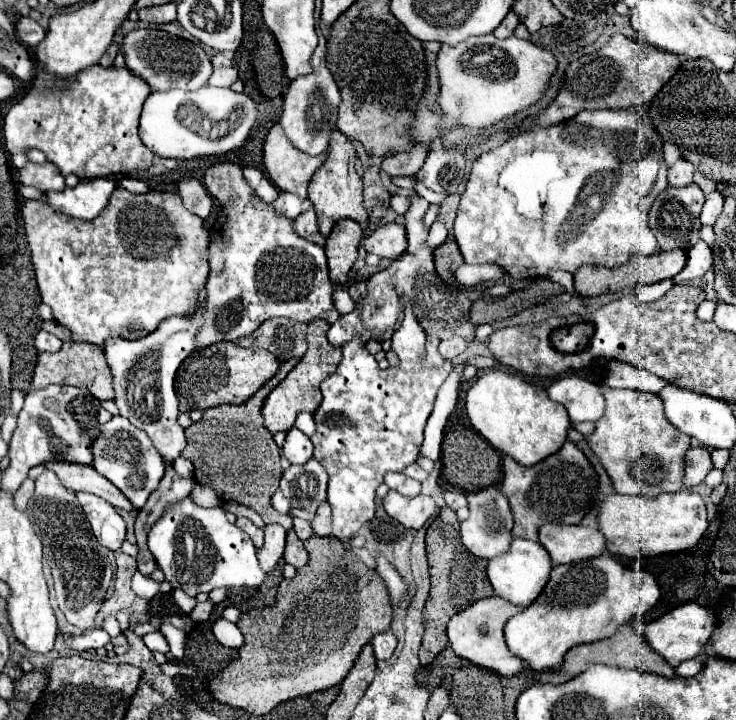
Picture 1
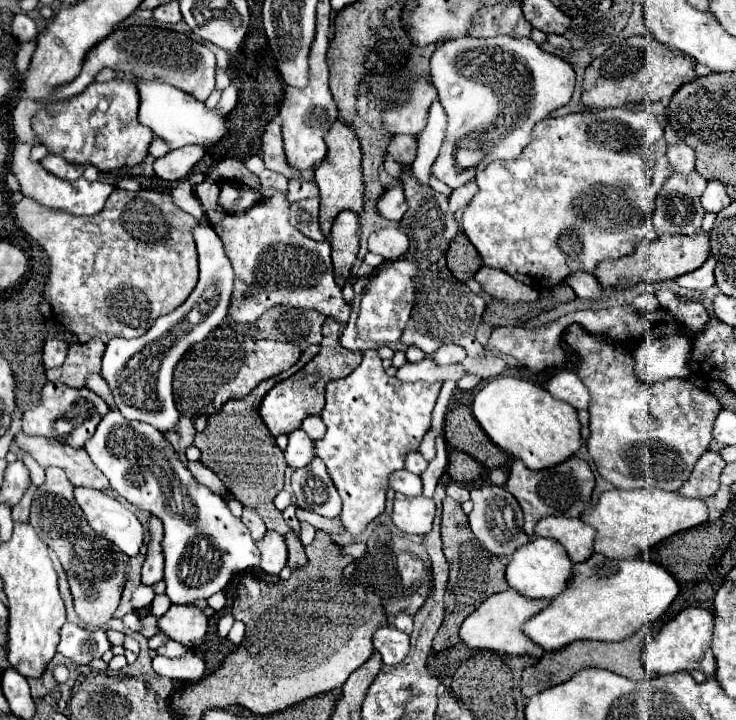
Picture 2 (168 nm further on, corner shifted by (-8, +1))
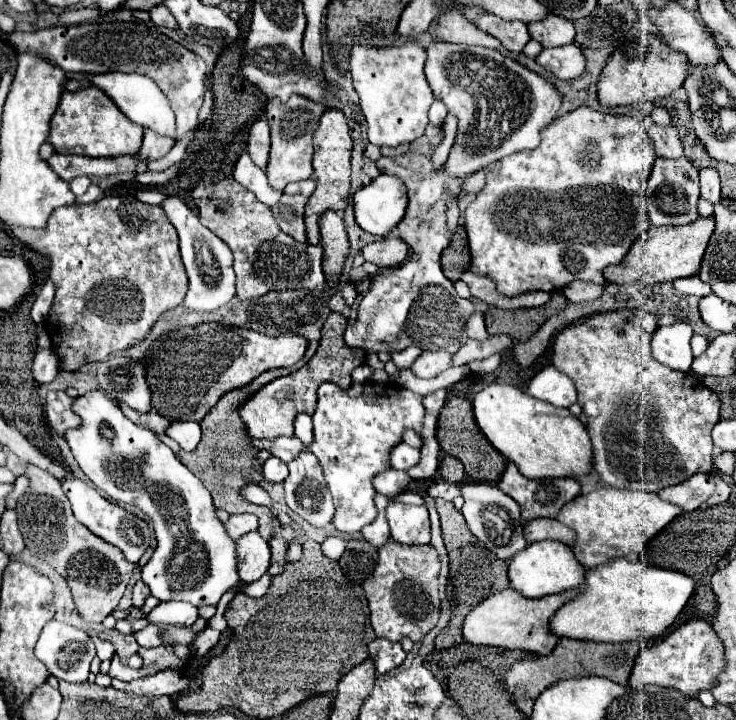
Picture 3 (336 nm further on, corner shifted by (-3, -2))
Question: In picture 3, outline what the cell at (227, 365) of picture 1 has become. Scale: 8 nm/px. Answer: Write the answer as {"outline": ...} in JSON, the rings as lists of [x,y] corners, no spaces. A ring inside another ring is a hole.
{"outline":[[[207,322],[163,334],[143,360],[155,410],[171,422],[201,422],[223,394],[251,384],[261,372],[293,366],[301,360],[305,348],[307,342],[301,336],[269,338],[253,330]],[[209,378],[213,378],[213,382]]]}

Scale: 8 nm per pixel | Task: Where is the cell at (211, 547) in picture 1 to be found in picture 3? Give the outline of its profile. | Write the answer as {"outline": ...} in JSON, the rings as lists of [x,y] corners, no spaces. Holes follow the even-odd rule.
{"outline":[[[101,390],[79,396],[73,404],[83,426],[65,434],[87,478],[117,502],[137,506],[151,518],[157,538],[153,558],[143,566],[143,582],[161,602],[183,600],[195,606],[217,604],[239,582],[237,544],[217,518],[203,482],[153,432],[133,424]]]}

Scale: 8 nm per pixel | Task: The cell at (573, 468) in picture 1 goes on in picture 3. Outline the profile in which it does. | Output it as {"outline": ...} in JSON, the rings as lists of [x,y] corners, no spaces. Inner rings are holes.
{"outline":[[[513,462],[507,464],[499,490],[503,490],[507,496],[511,496],[521,506],[521,520],[523,524],[533,518],[555,518],[557,512],[571,500],[575,500],[581,494],[581,484],[577,478],[547,478],[547,480],[529,480],[523,474],[519,474],[517,466]]]}

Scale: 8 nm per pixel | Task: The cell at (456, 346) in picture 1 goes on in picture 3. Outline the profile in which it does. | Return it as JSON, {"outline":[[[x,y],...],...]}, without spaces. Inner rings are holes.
{"outline":[[[427,350],[427,352],[423,352],[423,354],[413,362],[411,370],[413,370],[419,378],[433,378],[433,376],[445,372],[447,368],[451,368],[451,362],[453,362],[453,354]]]}

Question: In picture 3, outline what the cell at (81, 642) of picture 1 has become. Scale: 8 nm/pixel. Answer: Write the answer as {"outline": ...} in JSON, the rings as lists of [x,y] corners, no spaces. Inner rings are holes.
{"outline":[[[51,620],[39,636],[39,642],[35,646],[35,656],[47,666],[47,670],[55,678],[67,680],[67,682],[83,682],[83,680],[87,680],[89,664],[95,658],[95,644],[93,644],[91,636],[85,634],[83,630],[69,626],[65,622],[59,622],[59,620]]]}

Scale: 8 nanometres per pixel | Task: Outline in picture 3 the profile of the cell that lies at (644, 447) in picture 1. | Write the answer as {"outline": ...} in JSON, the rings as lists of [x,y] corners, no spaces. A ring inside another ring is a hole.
{"outline":[[[617,310],[617,312],[603,312],[603,314],[593,314],[577,324],[571,324],[567,328],[563,328],[555,338],[553,344],[553,366],[567,374],[579,392],[579,406],[587,412],[587,432],[593,444],[593,468],[599,472],[601,480],[607,482],[613,488],[631,488],[631,490],[645,490],[645,492],[659,492],[667,486],[675,486],[681,484],[683,480],[691,478],[697,472],[709,472],[713,462],[711,462],[711,450],[713,450],[713,442],[711,442],[711,430],[713,426],[719,422],[719,398],[713,390],[709,390],[707,386],[703,386],[693,374],[683,374],[683,372],[675,372],[671,368],[661,366],[653,356],[651,356],[651,332],[655,332],[657,322],[655,322],[655,314],[649,312],[641,312],[641,310]]]}

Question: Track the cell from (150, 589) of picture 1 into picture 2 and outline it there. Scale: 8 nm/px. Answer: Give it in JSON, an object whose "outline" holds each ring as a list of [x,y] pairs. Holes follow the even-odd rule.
{"outline":[[[140,584],[132,596],[134,609],[138,610],[151,605],[155,593],[151,586]]]}

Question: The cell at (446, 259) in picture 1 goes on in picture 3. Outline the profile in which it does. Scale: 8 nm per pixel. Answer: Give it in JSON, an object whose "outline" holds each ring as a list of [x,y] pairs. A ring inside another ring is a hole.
{"outline":[[[459,224],[451,238],[451,244],[441,254],[441,266],[443,266],[445,276],[451,282],[457,282],[461,274],[469,268],[469,264],[471,264],[471,254],[467,246],[467,234],[465,234],[463,224]]]}

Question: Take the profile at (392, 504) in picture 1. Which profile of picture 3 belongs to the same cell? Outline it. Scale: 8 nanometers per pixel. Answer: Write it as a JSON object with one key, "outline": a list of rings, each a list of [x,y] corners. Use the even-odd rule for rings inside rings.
{"outline":[[[391,500],[387,506],[391,538],[401,544],[429,544],[429,514],[425,506]]]}

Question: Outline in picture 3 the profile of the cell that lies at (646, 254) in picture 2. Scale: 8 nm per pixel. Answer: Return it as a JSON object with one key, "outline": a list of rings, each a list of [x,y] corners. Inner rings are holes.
{"outline":[[[699,218],[695,224],[689,226],[679,226],[679,228],[655,228],[651,226],[643,236],[635,240],[631,250],[627,252],[625,260],[615,266],[607,266],[603,270],[603,276],[607,282],[613,284],[627,284],[641,280],[645,284],[655,284],[655,282],[671,282],[677,278],[687,278],[695,276],[701,268],[703,252],[707,248],[707,240],[713,232],[711,218]]]}

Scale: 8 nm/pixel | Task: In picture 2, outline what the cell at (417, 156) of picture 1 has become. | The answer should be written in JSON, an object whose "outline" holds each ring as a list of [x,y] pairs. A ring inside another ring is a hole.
{"outline":[[[392,135],[388,143],[388,153],[400,165],[412,165],[416,157],[416,137],[414,135]]]}

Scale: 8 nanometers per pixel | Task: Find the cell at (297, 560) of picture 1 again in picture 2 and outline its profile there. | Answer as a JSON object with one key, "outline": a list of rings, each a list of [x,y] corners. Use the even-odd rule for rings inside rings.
{"outline":[[[286,533],[286,547],[288,547],[288,567],[290,569],[298,569],[302,565],[306,565],[306,553],[304,553],[304,547],[298,539],[296,533]]]}

